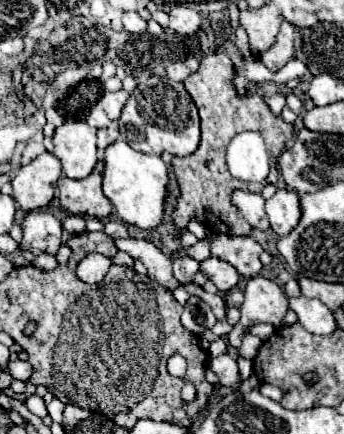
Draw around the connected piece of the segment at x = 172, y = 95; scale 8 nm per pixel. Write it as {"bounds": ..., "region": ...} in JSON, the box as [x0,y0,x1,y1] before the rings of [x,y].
{"bounds":[120,76,200,156],"region":[[[150,76],[144,82],[138,82],[136,90],[128,96],[128,102],[122,108],[120,116],[120,132],[124,140],[140,152],[148,154],[162,154],[164,150],[174,156],[188,156],[200,144],[200,118],[196,104],[192,102],[190,94],[186,92],[184,84],[172,88],[168,80]]]}

